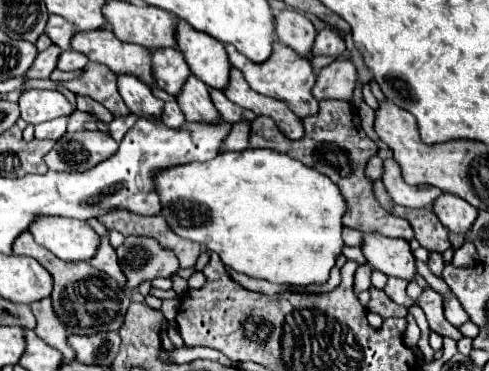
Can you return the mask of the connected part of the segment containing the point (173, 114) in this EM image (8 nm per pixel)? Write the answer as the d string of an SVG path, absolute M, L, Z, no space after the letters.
M152 88L154 96L160 98L164 102L164 110L162 110L162 122L168 126L168 128L180 128L182 122L184 122L184 116L176 104L176 98L170 96L168 92L160 90L160 88Z

